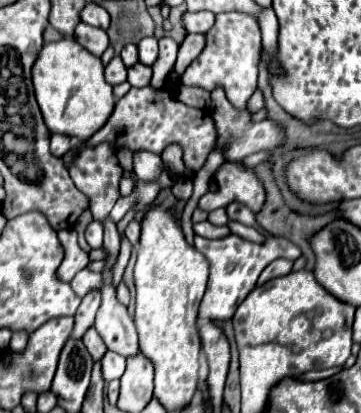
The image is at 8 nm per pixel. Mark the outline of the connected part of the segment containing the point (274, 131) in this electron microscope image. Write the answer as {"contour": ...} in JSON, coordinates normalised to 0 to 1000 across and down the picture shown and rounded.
{"contour":[[[615,211],[587,215],[582,278],[587,278],[593,303],[598,303],[598,351],[593,351],[593,361],[615,361],[620,390],[665,390],[681,375],[698,375],[698,370],[715,370],[715,366],[731,366],[731,361],[753,361],[753,356],[765,356],[787,341],[787,322],[781,322],[770,298],[759,298],[759,293],[704,298],[698,278],[687,269],[657,266],[626,240]]]}

